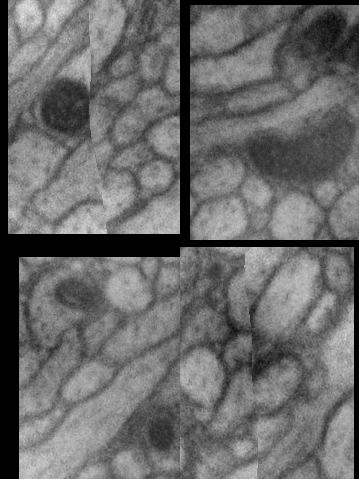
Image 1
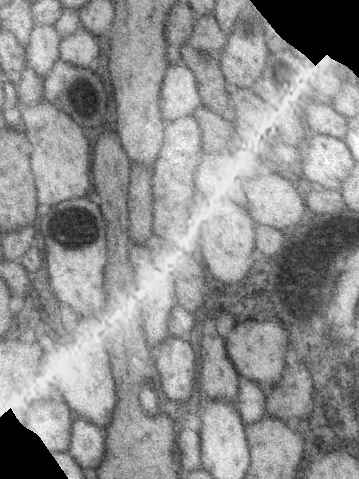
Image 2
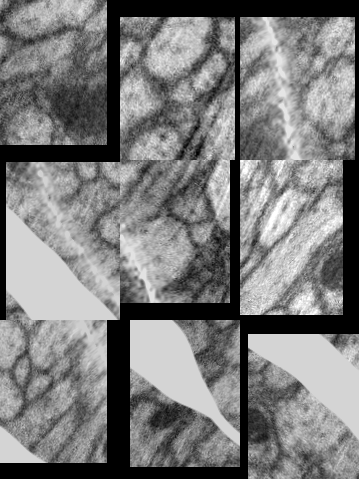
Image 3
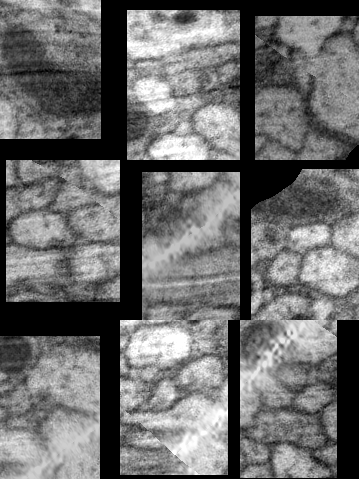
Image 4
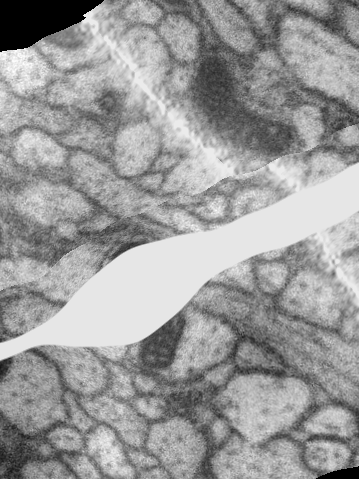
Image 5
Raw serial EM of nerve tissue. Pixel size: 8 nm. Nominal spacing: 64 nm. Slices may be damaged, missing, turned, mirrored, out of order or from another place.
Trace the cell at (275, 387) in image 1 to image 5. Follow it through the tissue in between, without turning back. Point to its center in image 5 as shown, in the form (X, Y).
(307, 298)

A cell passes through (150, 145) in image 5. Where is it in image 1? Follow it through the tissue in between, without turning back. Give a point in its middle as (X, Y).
(129, 290)

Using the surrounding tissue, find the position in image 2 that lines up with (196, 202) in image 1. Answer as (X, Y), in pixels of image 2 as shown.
(357, 160)

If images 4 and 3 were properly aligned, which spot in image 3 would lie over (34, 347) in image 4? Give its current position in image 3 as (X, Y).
(258, 411)

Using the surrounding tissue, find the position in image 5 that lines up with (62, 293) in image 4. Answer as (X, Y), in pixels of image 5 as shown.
(22, 232)

